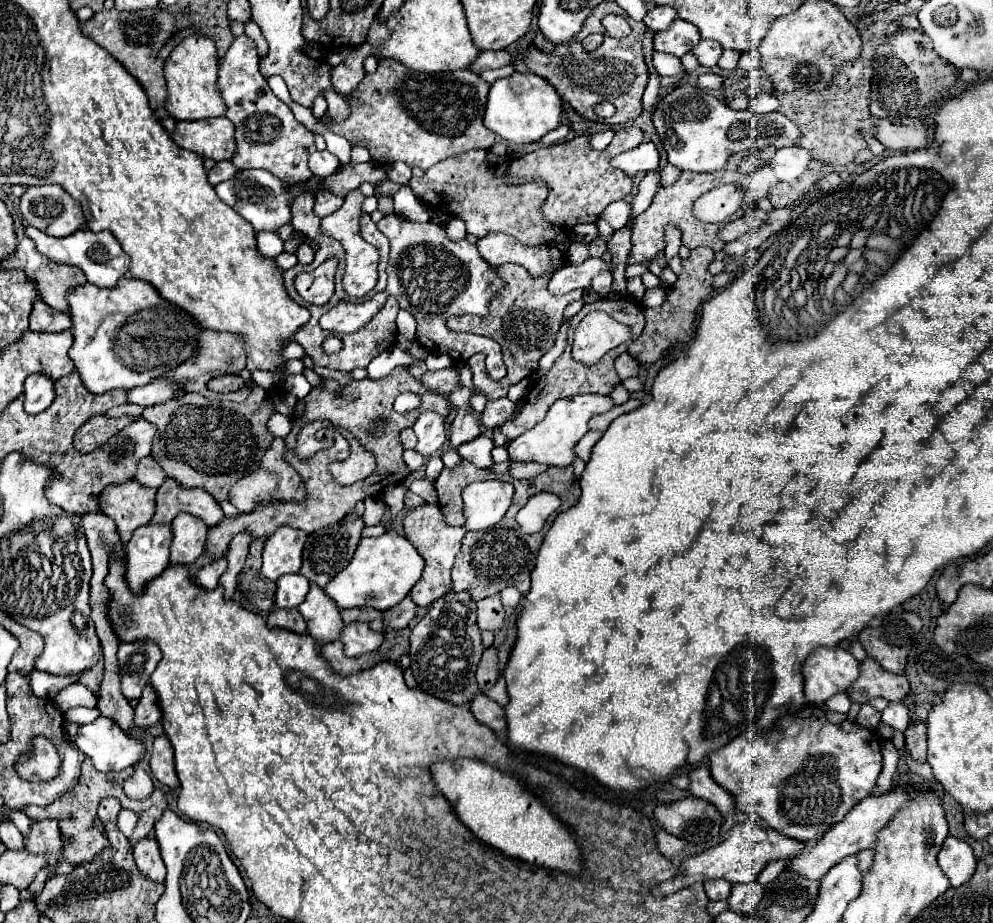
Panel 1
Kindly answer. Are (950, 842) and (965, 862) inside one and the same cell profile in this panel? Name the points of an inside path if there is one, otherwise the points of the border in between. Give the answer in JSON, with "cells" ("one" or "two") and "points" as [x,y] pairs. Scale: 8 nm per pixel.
{"cells":"one","points":[[960,850]]}

